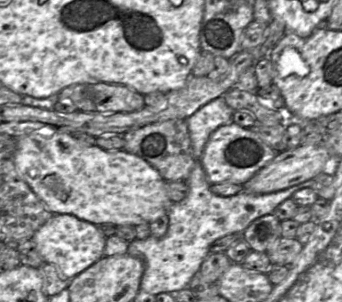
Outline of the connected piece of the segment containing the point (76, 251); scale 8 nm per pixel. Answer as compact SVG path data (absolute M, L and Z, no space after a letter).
M54 214L32 237L45 263L55 265L66 279L74 278L101 259L106 239L97 225L73 214Z

